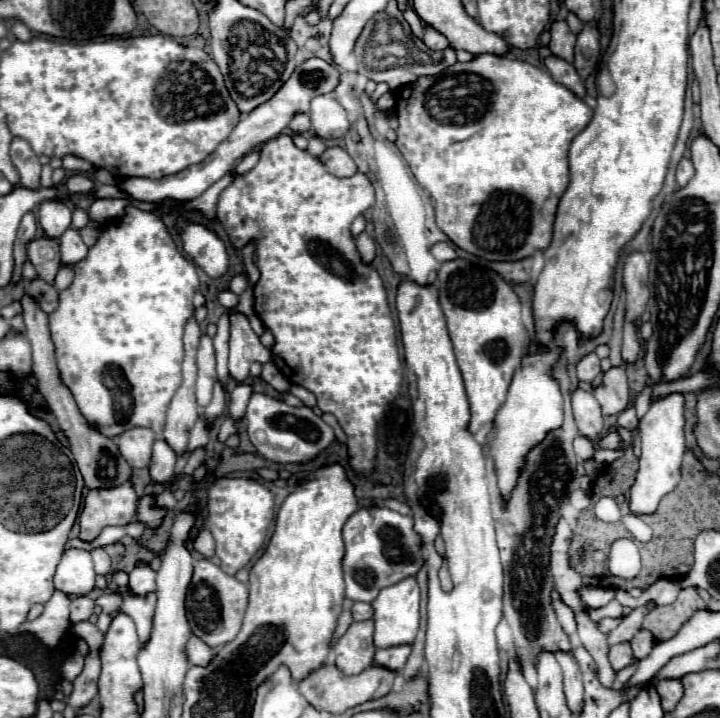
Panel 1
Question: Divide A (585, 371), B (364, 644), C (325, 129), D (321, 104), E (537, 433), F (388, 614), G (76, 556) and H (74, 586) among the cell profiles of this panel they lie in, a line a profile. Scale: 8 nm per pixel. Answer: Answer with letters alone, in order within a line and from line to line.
A
B
C D
E
F
G H

